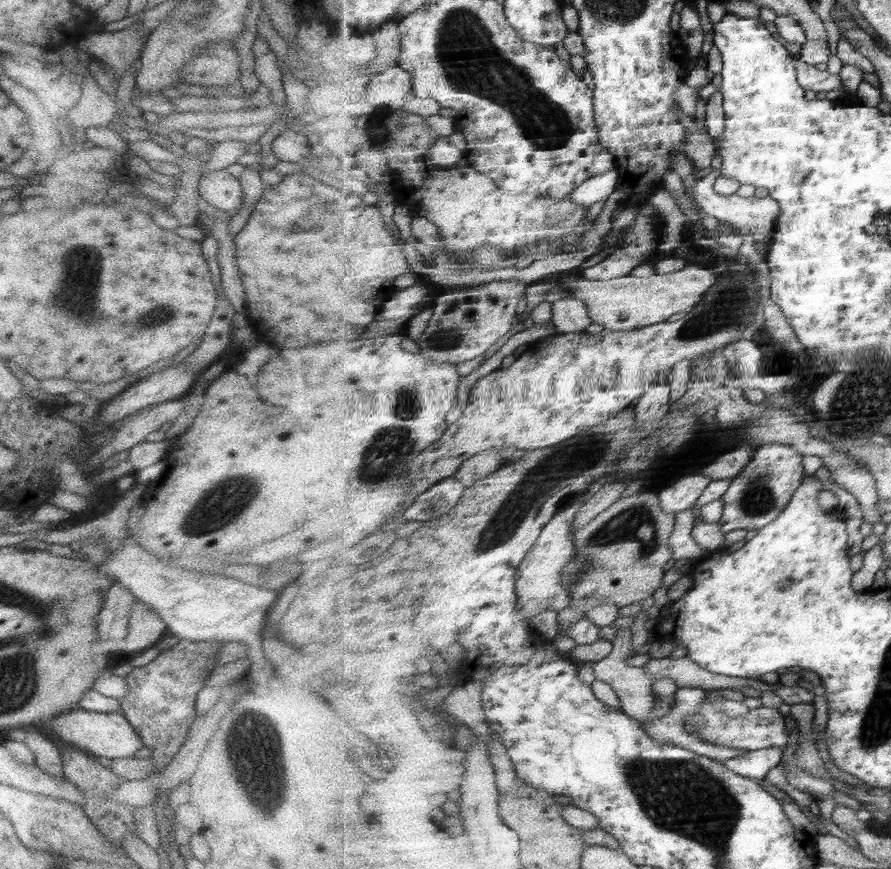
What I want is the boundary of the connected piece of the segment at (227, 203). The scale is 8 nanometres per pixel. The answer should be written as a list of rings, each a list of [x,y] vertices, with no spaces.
[[[225,169],[199,175],[198,195],[213,208],[231,214],[240,208],[243,198],[238,179]]]

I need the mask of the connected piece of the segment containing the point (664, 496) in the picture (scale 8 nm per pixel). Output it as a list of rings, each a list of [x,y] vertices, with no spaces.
[[[700,472],[696,475],[677,477],[670,485],[658,484],[662,510],[676,517],[689,508],[693,509],[711,481],[713,478]]]

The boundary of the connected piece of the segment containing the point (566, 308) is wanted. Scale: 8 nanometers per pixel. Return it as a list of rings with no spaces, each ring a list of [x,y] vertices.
[[[571,296],[556,300],[553,314],[555,328],[561,335],[585,331],[594,323],[587,304]]]

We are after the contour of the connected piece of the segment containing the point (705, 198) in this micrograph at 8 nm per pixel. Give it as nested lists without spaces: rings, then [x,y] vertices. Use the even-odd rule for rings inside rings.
[[[711,172],[697,180],[692,189],[687,190],[695,198],[695,203],[702,209],[702,212],[708,216],[715,216],[721,223],[728,222],[731,227],[734,227],[737,232],[741,232],[743,235],[763,234],[771,242],[776,232],[778,219],[782,215],[777,200],[769,195],[765,196],[765,198],[756,198],[755,196],[743,198],[743,196],[739,196],[736,193],[731,196],[723,196],[714,189],[717,177],[717,172]]]

